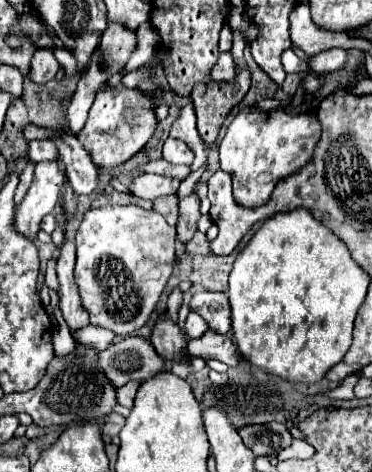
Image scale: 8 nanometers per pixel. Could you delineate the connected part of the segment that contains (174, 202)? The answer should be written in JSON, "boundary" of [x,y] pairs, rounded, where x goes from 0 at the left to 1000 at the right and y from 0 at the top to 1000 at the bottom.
{"boundary":[[[473,413],[430,417],[414,426],[414,447],[435,451],[446,464],[473,464],[473,443],[478,443],[478,417]]]}

